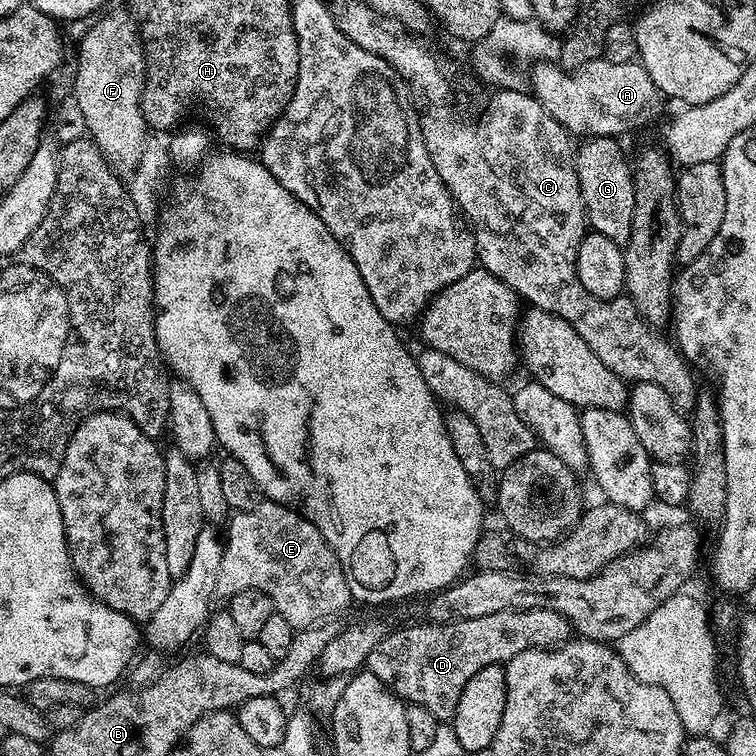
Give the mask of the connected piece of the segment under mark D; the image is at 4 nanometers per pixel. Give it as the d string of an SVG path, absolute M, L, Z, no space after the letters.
M507 608L498 614L486 614L483 618L466 618L455 620L449 624L412 624L409 628L393 627L374 650L368 655L367 671L375 674L399 699L408 704L426 706L430 714L434 714L441 722L451 721L454 710L458 706L458 698L462 698L462 690L466 690L466 682L491 664L508 663L514 654L522 654L522 650L531 648L555 648L569 639L570 625L562 614L554 610L539 608L538 610L514 610Z

